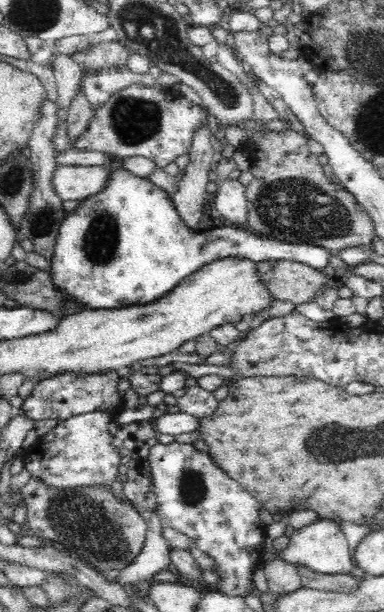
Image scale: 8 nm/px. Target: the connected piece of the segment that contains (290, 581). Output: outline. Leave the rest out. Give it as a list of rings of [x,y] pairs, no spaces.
[[[276,557],[262,565],[271,594],[291,594],[301,586],[301,577],[295,565]]]

